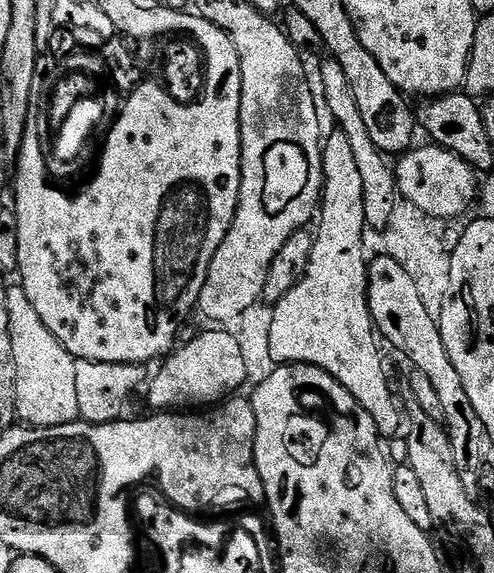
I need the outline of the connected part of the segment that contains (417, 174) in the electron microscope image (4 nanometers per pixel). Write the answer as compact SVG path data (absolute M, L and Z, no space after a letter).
M429 146L403 153L395 165L396 187L399 195L425 212L433 221L456 220L472 204L476 196L477 173L463 158L446 149Z

